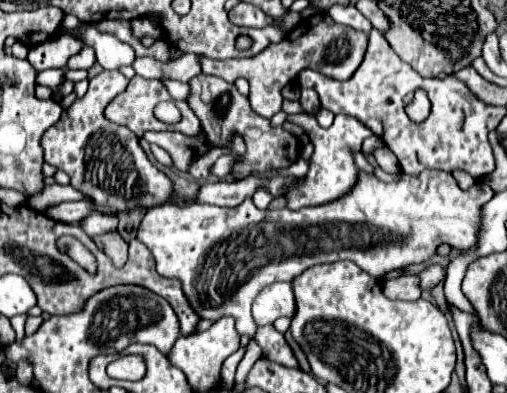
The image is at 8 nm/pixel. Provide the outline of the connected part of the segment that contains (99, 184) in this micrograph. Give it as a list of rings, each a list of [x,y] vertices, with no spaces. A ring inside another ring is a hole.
[[[102,70],[98,76],[90,78],[86,96],[62,112],[60,120],[42,136],[44,160],[58,170],[64,170],[70,176],[70,184],[86,198],[98,206],[110,208],[116,214],[150,210],[170,202],[176,204],[178,200],[172,180],[148,160],[146,152],[138,144],[138,136],[134,136],[134,132],[122,130],[126,138],[118,138],[120,128],[104,118],[106,104],[124,92],[126,86],[128,78],[118,70]]]

